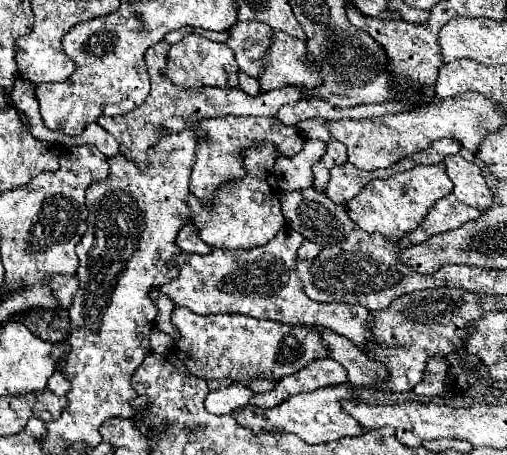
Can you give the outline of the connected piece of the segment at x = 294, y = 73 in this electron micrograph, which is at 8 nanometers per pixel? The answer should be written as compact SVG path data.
M274 32L272 44L266 50L264 70L258 76L260 90L270 92L282 86L302 86L316 88L320 84L318 72L312 70L302 58L306 58L304 40L292 38L286 32Z

